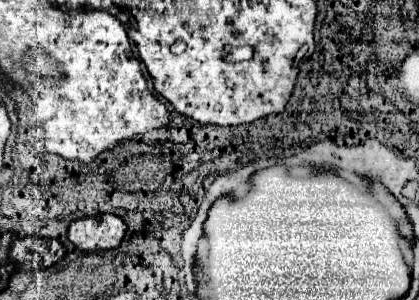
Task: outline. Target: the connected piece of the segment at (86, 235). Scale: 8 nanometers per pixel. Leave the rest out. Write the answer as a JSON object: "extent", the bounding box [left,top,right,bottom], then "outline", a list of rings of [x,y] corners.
{"extent":[68,214,126,252],"outline":[[[98,214],[78,218],[68,228],[68,240],[82,252],[92,250],[110,250],[118,248],[124,234],[126,224],[116,214]]]}

